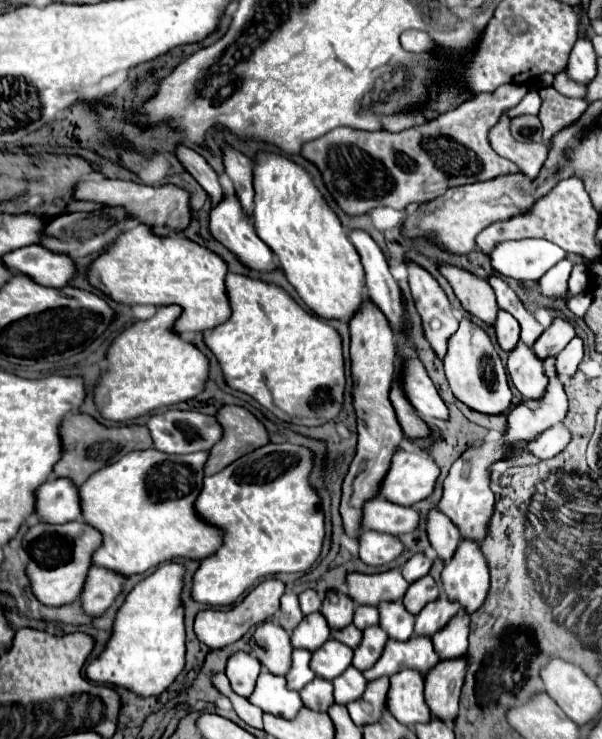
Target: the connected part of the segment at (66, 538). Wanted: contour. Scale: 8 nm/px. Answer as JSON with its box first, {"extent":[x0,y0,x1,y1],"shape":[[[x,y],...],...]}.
{"extent":[24,521,102,607],"shape":[[[44,521],[34,523],[24,537],[24,549],[30,555],[26,573],[32,581],[34,595],[44,605],[54,607],[76,601],[80,597],[80,589],[84,589],[84,577],[92,567],[92,555],[100,545],[102,533],[86,521],[68,521],[64,525],[52,525]]]}

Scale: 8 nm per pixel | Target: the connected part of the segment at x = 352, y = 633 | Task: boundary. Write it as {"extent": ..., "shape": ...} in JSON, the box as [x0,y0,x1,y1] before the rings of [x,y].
{"extent":[332,625,362,649],"shape":[[[348,625],[348,627],[340,629],[340,631],[332,631],[332,637],[342,641],[344,645],[356,649],[360,645],[360,641],[362,641],[362,631],[356,629],[356,625]]]}

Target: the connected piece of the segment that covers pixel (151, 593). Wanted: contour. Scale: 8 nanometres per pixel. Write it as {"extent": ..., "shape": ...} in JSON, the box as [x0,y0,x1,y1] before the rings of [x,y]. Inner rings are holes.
{"extent":[86,561,186,697],"shape":[[[170,561],[160,565],[152,575],[142,579],[126,597],[126,603],[120,607],[116,615],[116,623],[112,629],[112,639],[108,641],[104,653],[86,665],[86,677],[96,683],[112,683],[122,685],[136,691],[142,697],[160,695],[166,691],[172,681],[186,667],[186,623],[184,623],[184,605],[182,605],[182,589],[184,589],[186,567],[182,563]]]}

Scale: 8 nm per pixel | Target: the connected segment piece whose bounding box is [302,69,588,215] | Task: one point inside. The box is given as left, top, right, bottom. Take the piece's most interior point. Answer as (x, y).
(363, 169)

